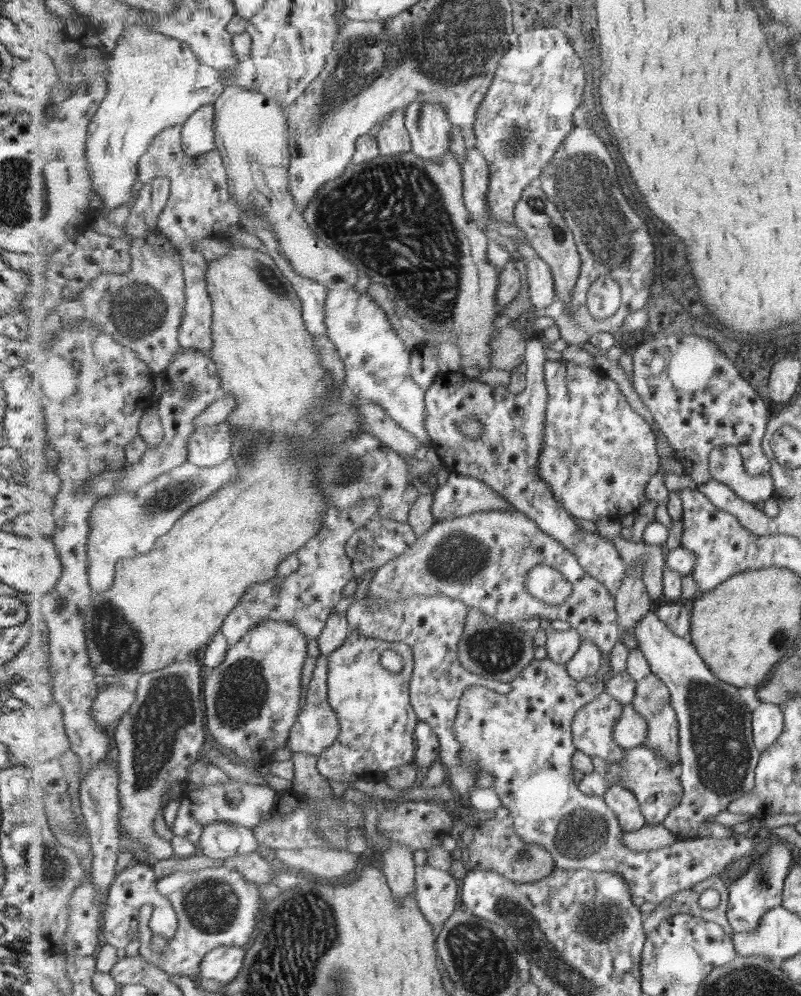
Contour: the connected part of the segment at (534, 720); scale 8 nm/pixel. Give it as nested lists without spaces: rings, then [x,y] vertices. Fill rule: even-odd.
[[[547,656],[544,659],[531,659],[527,662],[527,666],[515,677],[512,686],[514,689],[509,694],[499,694],[496,690],[491,690],[488,687],[473,686],[469,687],[466,690],[466,693],[462,696],[462,700],[460,701],[460,711],[458,712],[458,718],[455,723],[455,729],[458,735],[457,739],[462,743],[462,762],[464,762],[466,766],[472,766],[472,768],[478,766],[483,774],[490,774],[494,778],[492,786],[501,797],[503,806],[507,807],[513,815],[515,831],[520,835],[521,840],[525,843],[539,845],[551,852],[556,867],[564,870],[588,869],[596,872],[611,871],[617,873],[626,880],[634,899],[645,900],[659,906],[659,904],[665,901],[666,898],[674,897],[675,894],[682,893],[683,890],[689,890],[693,888],[693,886],[699,885],[699,882],[706,881],[707,878],[719,876],[719,874],[721,874],[731,862],[742,859],[744,856],[753,859],[754,854],[756,854],[755,844],[753,844],[751,839],[739,835],[723,837],[711,834],[695,838],[692,841],[677,842],[677,844],[673,844],[673,846],[659,848],[659,850],[651,850],[651,852],[629,850],[629,848],[623,846],[624,828],[620,825],[618,814],[607,804],[607,802],[605,802],[605,800],[603,800],[603,797],[587,796],[587,794],[580,789],[579,784],[575,782],[575,774],[573,774],[574,763],[572,762],[572,758],[578,750],[578,747],[576,747],[574,743],[574,730],[572,729],[574,716],[579,709],[582,709],[586,704],[593,702],[595,698],[601,696],[603,692],[606,691],[606,682],[603,679],[600,679],[598,675],[587,677],[582,681],[575,680],[567,672],[565,665],[553,662],[553,660]]]

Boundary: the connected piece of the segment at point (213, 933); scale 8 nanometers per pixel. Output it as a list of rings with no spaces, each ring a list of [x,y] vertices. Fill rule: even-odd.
[[[231,864],[199,871],[177,872],[158,882],[161,897],[167,897],[174,903],[179,917],[179,927],[173,939],[170,939],[164,951],[151,948],[153,931],[150,922],[155,904],[149,903],[141,910],[139,930],[139,954],[151,965],[160,966],[170,975],[178,974],[199,977],[206,954],[220,946],[243,947],[255,936],[257,914],[263,912],[263,901],[257,884],[249,882],[246,876],[232,868]]]

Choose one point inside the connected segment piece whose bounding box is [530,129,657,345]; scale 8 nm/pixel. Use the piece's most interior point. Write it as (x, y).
(583, 180)

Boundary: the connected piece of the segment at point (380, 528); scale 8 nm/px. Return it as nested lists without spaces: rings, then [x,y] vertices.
[[[381,516],[371,518],[350,538],[346,546],[347,555],[354,559],[354,574],[357,584],[362,581],[362,576],[369,569],[378,569],[389,561],[406,555],[417,541],[418,536],[408,521],[401,522],[393,518],[381,518]]]

